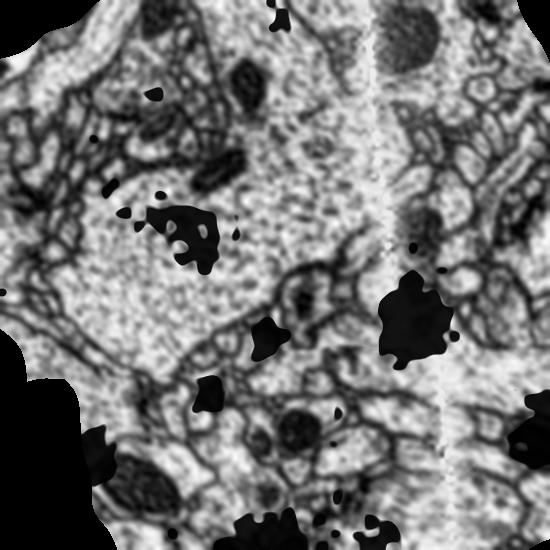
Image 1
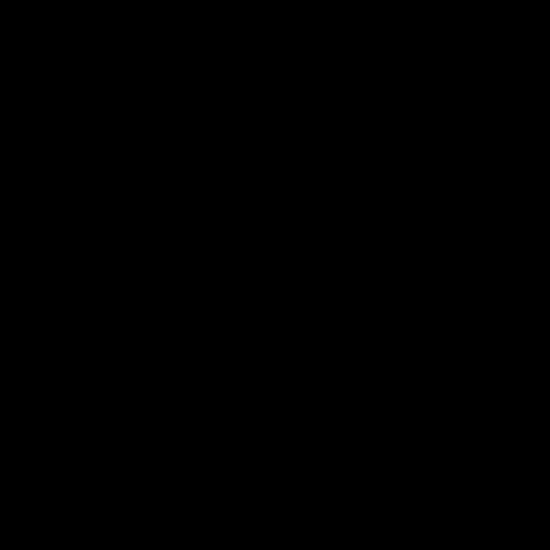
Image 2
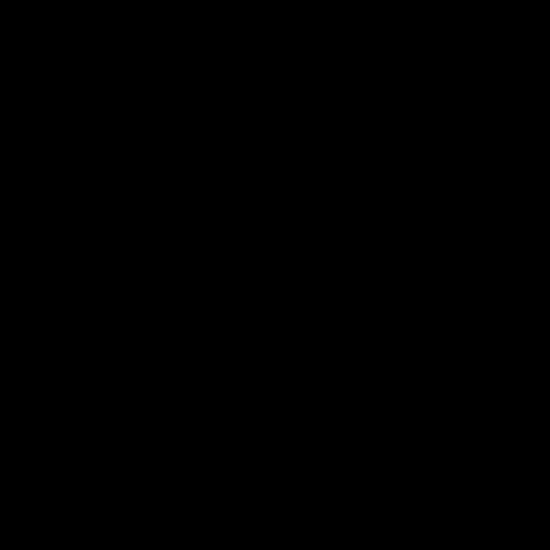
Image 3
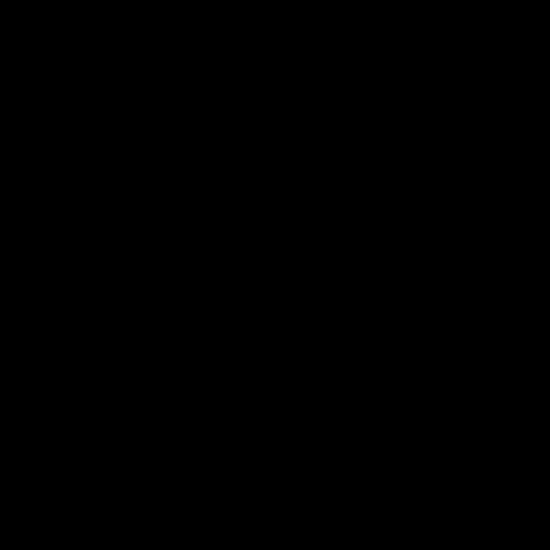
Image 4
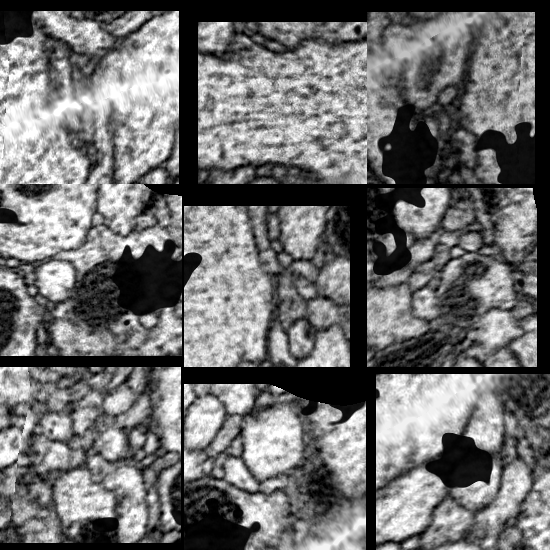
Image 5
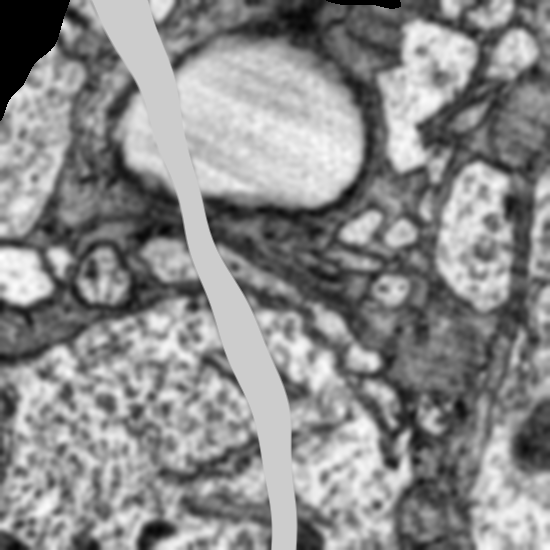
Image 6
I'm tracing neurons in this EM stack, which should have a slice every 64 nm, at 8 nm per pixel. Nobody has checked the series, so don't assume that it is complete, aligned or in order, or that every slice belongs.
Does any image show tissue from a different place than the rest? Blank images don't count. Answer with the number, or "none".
6

